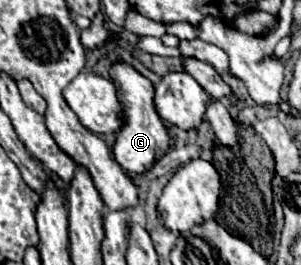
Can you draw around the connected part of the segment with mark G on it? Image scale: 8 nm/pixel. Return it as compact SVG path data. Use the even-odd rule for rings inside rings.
M116 64L110 76L118 88L118 96L124 106L124 126L116 134L114 158L126 172L144 174L148 172L148 168L152 168L152 164L156 164L156 160L160 160L160 156L164 156L172 148L176 136L170 134L166 122L158 116L154 108L154 86L148 78L138 74L128 64Z

